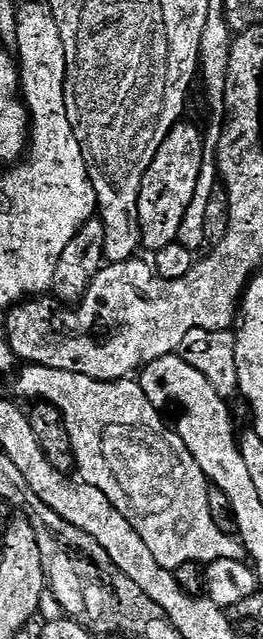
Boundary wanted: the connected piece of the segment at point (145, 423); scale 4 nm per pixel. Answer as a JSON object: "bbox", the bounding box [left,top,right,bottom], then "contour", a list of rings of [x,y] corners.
{"bbox":[18,364,247,571],"contour":[[[27,364],[18,373],[18,393],[22,397],[34,397],[38,401],[46,401],[56,406],[62,413],[68,435],[72,439],[74,459],[81,480],[87,485],[96,487],[108,495],[112,507],[136,527],[140,539],[152,555],[156,555],[156,563],[171,571],[184,563],[209,563],[220,559],[241,561],[247,556],[241,540],[237,536],[225,533],[214,522],[214,513],[210,510],[210,493],[212,486],[206,480],[204,471],[200,471],[200,463],[188,451],[184,439],[173,428],[162,422],[155,402],[141,384],[134,379],[120,381],[97,381],[88,375],[80,375],[72,371],[60,371],[43,365]]]}

